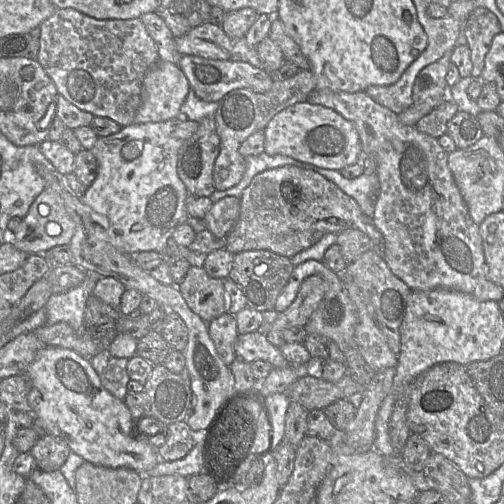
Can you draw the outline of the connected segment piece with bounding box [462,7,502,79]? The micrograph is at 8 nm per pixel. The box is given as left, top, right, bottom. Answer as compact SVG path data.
M476 7L462 24L472 61L471 77L477 79L484 69L484 60L494 36L502 30L498 18L484 7Z

